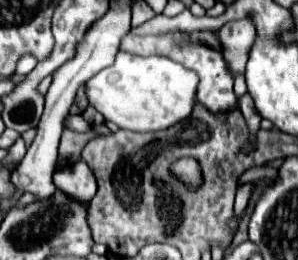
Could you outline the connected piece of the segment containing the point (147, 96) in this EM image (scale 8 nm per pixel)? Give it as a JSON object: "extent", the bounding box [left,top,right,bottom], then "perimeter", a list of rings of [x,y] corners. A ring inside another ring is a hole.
{"extent":[86,51,196,133],"perimeter":[[[118,51],[114,65],[88,79],[86,99],[106,121],[116,123],[120,129],[146,133],[168,129],[176,121],[188,117],[196,99],[196,85],[196,73],[168,57],[140,57]]]}

